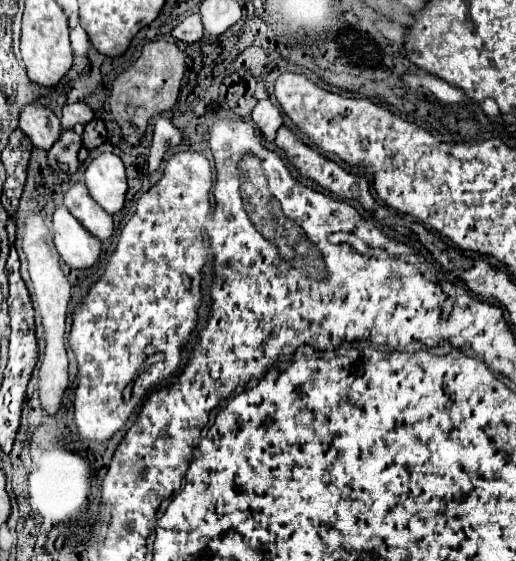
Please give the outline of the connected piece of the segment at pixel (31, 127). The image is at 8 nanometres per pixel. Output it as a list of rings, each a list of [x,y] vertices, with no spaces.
[[[28,104],[20,112],[20,130],[32,140],[34,148],[50,150],[54,142],[58,142],[62,128],[60,120],[54,116],[50,108]]]

